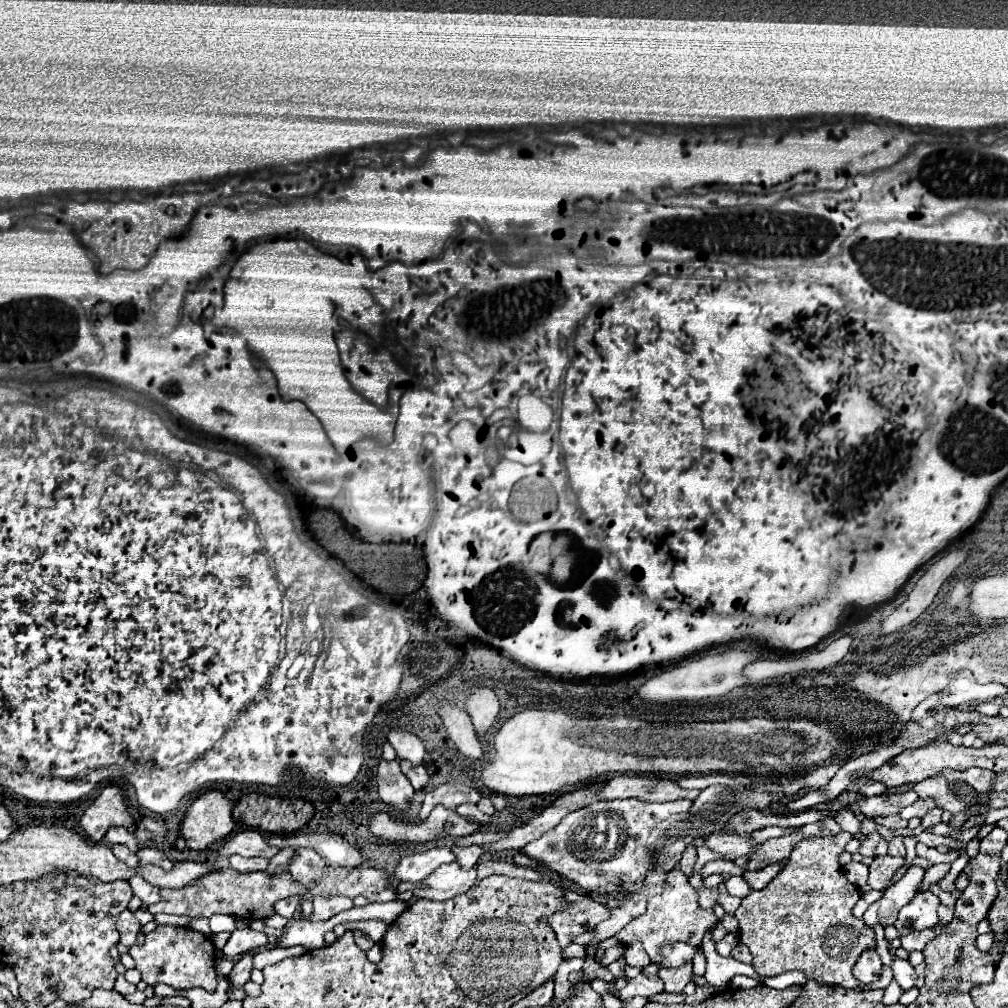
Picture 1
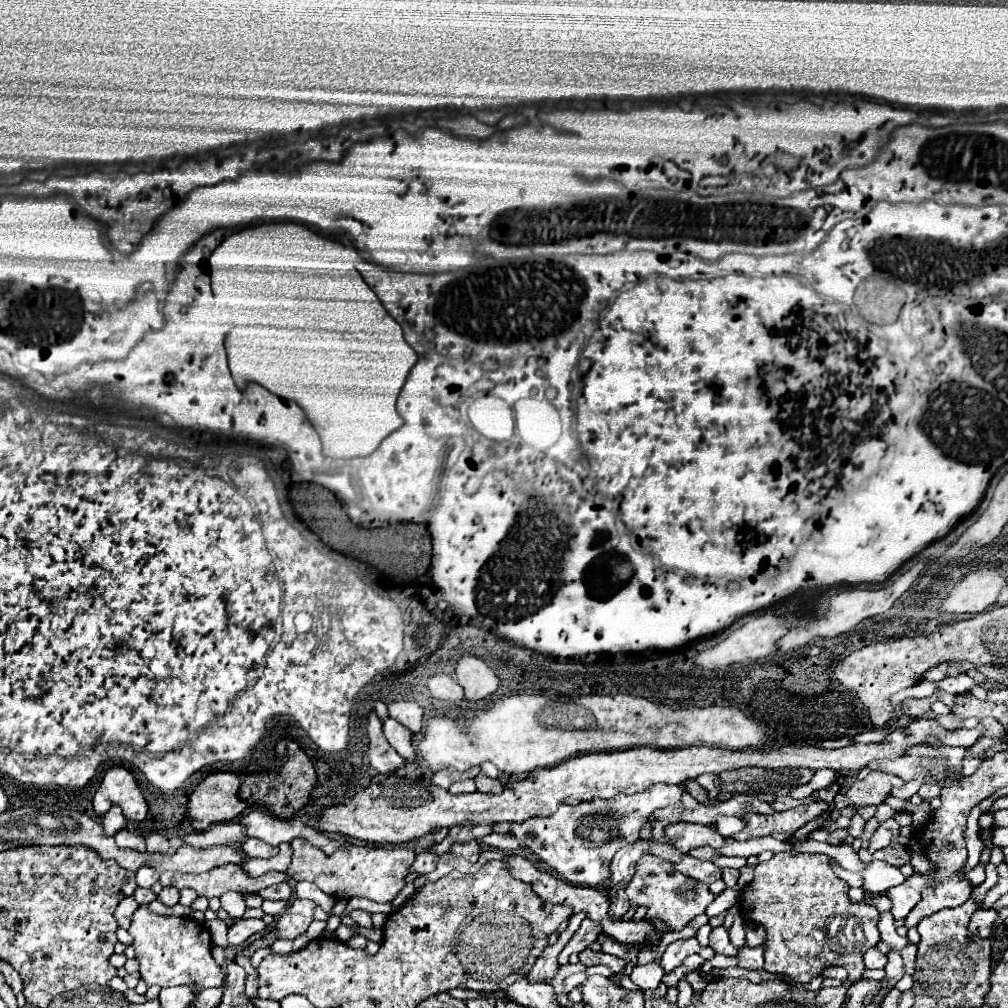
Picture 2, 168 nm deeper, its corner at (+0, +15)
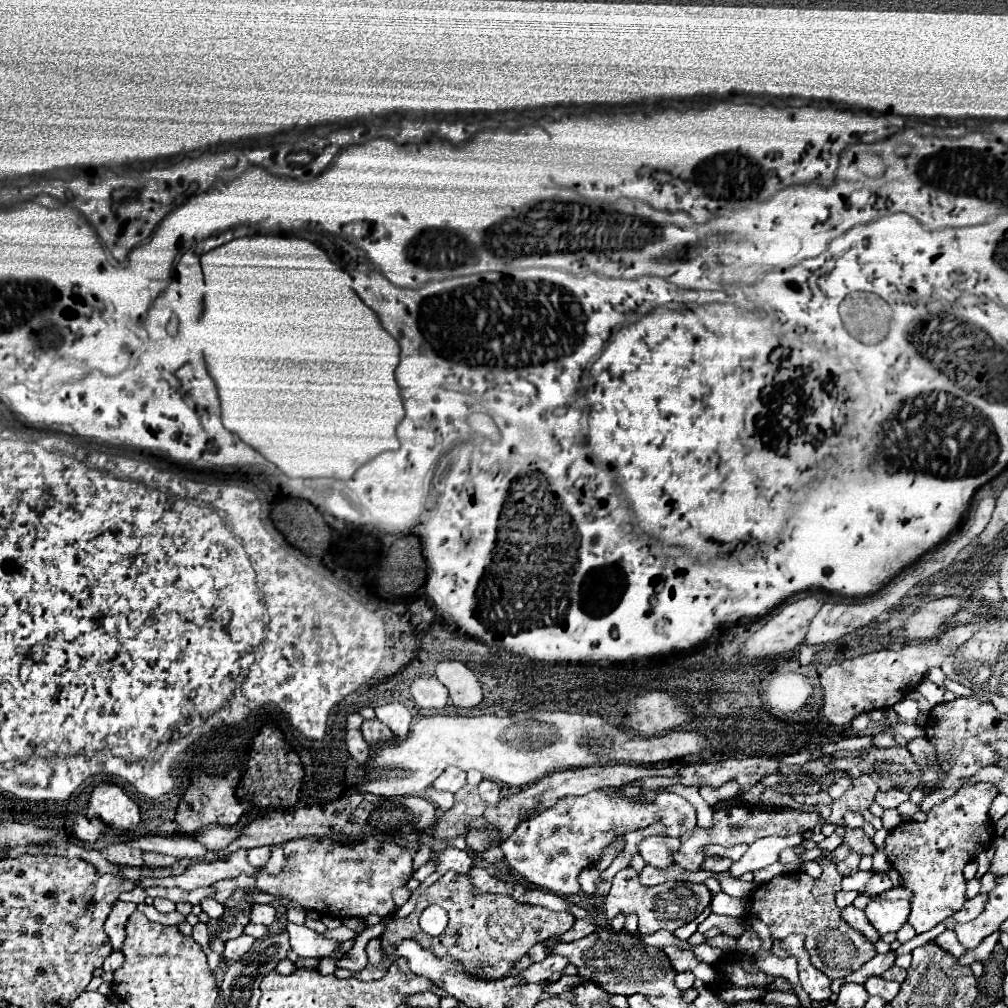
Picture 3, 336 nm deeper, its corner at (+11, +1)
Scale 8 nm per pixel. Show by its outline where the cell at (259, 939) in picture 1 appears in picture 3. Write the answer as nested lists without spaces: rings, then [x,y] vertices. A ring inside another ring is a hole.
[[[243,933],[241,937],[231,939],[231,941],[225,943],[223,957],[225,957],[227,961],[237,961],[237,959],[241,959],[241,957],[251,949],[253,943],[255,943],[255,939],[253,939],[251,935],[245,935],[245,933]]]

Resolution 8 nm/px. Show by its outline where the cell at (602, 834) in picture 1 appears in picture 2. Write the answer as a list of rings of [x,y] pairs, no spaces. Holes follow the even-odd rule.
[[[652,785],[652,789],[642,793],[618,793],[612,799],[562,805],[548,817],[532,817],[532,821],[524,821],[524,825],[512,825],[512,835],[520,841],[520,845],[534,851],[550,869],[560,873],[564,881],[596,887],[610,877],[610,869],[604,863],[612,859],[618,849],[638,841],[642,825],[656,809],[676,803],[680,797],[682,793],[678,785]]]

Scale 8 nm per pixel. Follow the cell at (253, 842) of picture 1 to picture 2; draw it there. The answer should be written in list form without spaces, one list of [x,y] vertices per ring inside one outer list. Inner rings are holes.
[[[228,821],[228,823],[216,823],[202,833],[188,833],[182,837],[182,841],[194,849],[206,849],[216,845],[236,845],[242,843],[244,837],[246,837],[244,827],[240,823]]]

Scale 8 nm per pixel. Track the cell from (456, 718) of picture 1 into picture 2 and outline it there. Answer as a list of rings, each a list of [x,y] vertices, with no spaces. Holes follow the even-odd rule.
[[[434,675],[428,679],[426,683],[428,691],[432,693],[432,697],[436,699],[442,699],[442,701],[450,701],[450,703],[458,703],[464,699],[464,691],[462,687],[456,683],[454,677],[450,675]]]

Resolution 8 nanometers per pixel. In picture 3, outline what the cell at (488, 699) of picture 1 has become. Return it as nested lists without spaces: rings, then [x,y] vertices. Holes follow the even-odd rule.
[[[441,661],[435,669],[435,677],[449,689],[451,703],[455,707],[477,707],[483,701],[481,683],[459,661]]]

